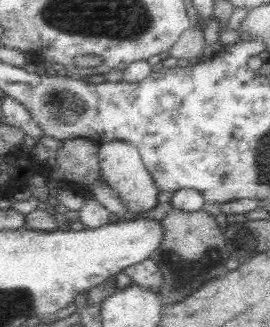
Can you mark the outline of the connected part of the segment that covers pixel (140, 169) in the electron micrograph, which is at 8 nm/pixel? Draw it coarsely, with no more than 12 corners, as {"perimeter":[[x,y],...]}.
{"perimeter":[[98,145],[100,174],[125,212],[149,214],[160,191],[135,146]]}

